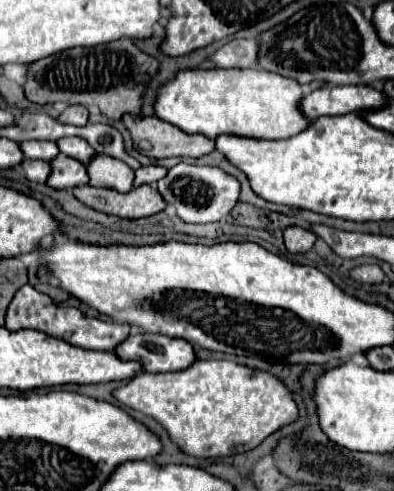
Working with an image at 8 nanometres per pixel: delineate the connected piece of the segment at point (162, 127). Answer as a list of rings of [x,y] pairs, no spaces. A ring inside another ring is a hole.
[[[123,115],[135,149],[147,157],[201,157],[211,153],[213,139],[205,135],[189,135],[159,117]]]

